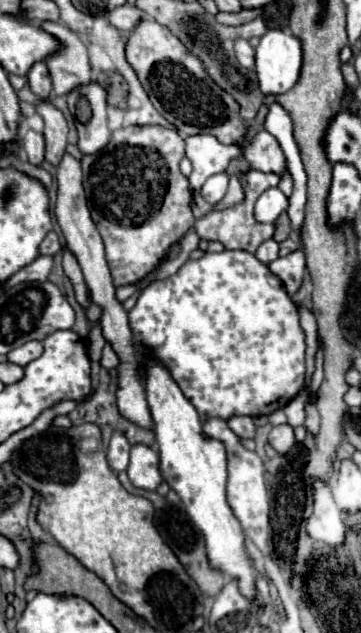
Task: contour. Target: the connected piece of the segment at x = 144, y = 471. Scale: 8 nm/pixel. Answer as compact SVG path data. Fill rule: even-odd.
M136 444L132 446L130 452L130 466L128 466L128 478L136 488L144 488L144 490L156 490L158 484L162 482L160 476L160 458L158 454L144 446L144 444Z

